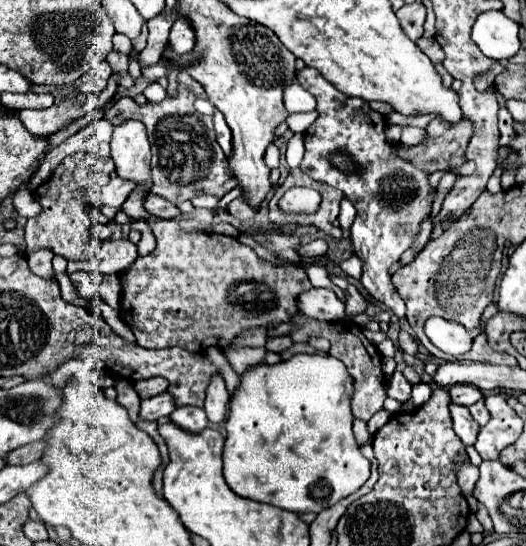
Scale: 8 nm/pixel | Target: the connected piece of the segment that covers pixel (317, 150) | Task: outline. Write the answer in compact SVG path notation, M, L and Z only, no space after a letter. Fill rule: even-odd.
M307 65L297 73L297 81L317 99L319 113L315 123L305 131L305 157L299 167L311 179L341 189L355 205L357 217L349 231L355 255L363 263L361 285L375 301L385 303L397 317L403 317L405 303L397 295L389 267L415 243L421 223L431 215L435 189L429 185L429 173L397 155L401 145L389 143L387 137L383 137L387 127L385 115L373 111L369 103L357 97L345 97L329 81L325 81L317 69ZM337 153L347 155L355 169L343 173L335 167L331 159Z

